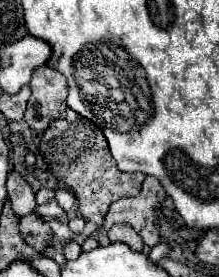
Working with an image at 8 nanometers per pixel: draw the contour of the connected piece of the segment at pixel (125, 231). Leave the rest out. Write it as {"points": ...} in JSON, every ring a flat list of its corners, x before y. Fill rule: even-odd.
{"points":[[113,225,109,229,109,239,111,239,111,243,125,243,125,245,129,245,133,251,141,251,143,249,141,237,129,225]]}

